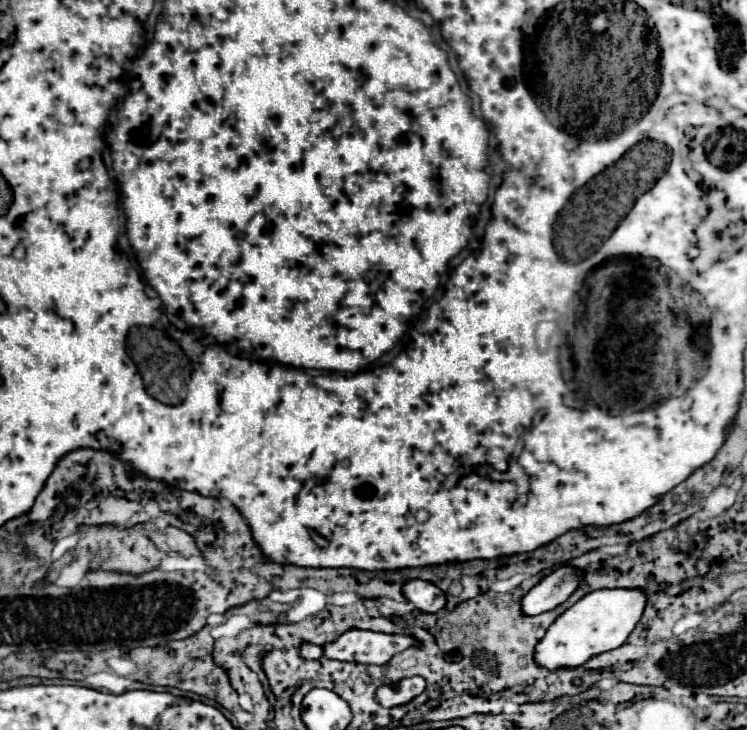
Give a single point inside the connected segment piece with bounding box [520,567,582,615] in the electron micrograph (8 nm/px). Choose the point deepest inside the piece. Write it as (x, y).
(555, 588)

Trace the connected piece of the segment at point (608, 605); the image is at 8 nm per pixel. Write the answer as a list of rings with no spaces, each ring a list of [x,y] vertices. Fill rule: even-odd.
[[[602,589],[586,593],[578,603],[566,609],[548,627],[546,635],[536,643],[534,661],[538,667],[556,671],[562,667],[574,669],[584,665],[594,655],[620,647],[634,631],[646,605],[646,595],[640,589]]]

